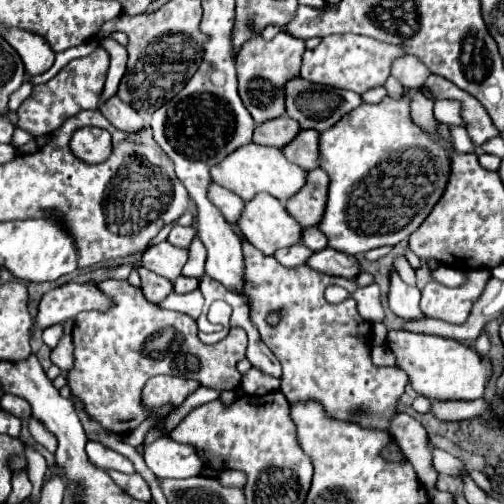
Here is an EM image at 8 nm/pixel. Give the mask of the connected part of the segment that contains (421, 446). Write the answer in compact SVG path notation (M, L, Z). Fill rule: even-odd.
M395 414L389 424L391 436L399 442L399 448L411 462L418 480L426 488L436 486L438 472L433 467L431 448L427 446L427 432L425 428L413 420L409 414Z

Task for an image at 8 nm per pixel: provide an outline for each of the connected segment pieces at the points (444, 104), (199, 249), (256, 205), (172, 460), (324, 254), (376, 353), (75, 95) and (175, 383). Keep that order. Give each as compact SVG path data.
M437 100L435 102L435 118L443 124L459 124L463 126L461 118L459 118L459 102L451 102L451 100Z
M195 234L191 246L187 248L189 252L189 260L181 270L181 276L193 276L193 278L201 278L205 274L205 246L199 240L199 236Z
M265 192L245 204L237 226L241 234L267 256L279 248L297 244L301 234L301 226L287 214L285 206Z
M167 436L153 440L151 444L143 444L145 464L157 478L189 478L199 476L203 468L203 460L191 450L191 446L183 446L171 442Z
M331 248L313 252L313 256L305 264L313 270L319 270L331 276L343 276L343 278L355 278L359 272L359 264L355 258L347 254L339 254L337 250L331 250Z
M375 346L371 349L372 362L377 366L395 366L395 357L385 346Z
M99 46L93 54L85 58L71 60L55 78L51 78L47 84L39 84L33 88L31 96L19 106L17 126L31 136L39 138L45 134L51 134L55 128L59 128L67 118L83 112L83 110L95 110L101 104L103 84L107 80L109 70L109 55L104 48Z
M155 376L143 388L143 404L147 406L149 412L166 405L167 402L173 404L173 408L177 408L197 388L199 388L197 382L185 378Z

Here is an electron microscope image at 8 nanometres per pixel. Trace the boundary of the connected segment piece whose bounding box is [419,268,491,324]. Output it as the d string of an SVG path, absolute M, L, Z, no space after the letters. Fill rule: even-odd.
M479 268L479 270L467 270L465 282L455 288L443 286L439 282L429 282L421 290L421 302L419 302L421 312L427 318L445 320L449 324L465 324L473 304L483 294L489 278L491 272Z

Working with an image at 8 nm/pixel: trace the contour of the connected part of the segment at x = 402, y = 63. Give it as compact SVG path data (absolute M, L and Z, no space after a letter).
M415 56L395 58L391 64L391 76L395 76L403 86L423 86L429 72Z

